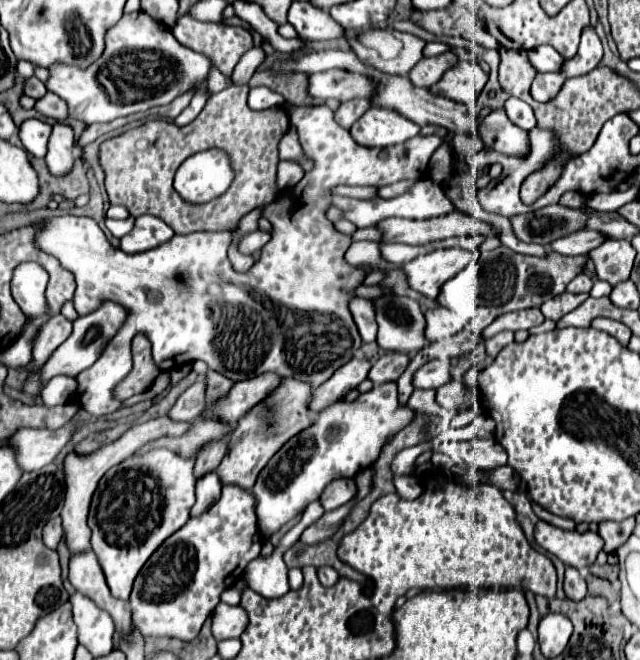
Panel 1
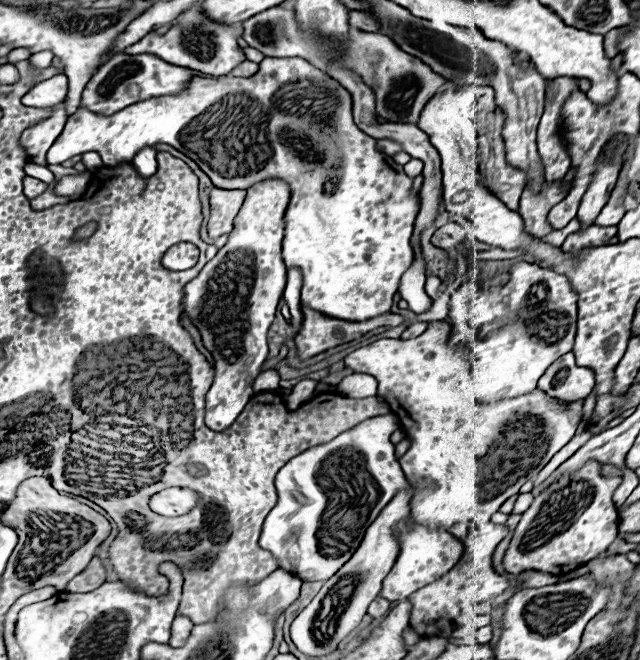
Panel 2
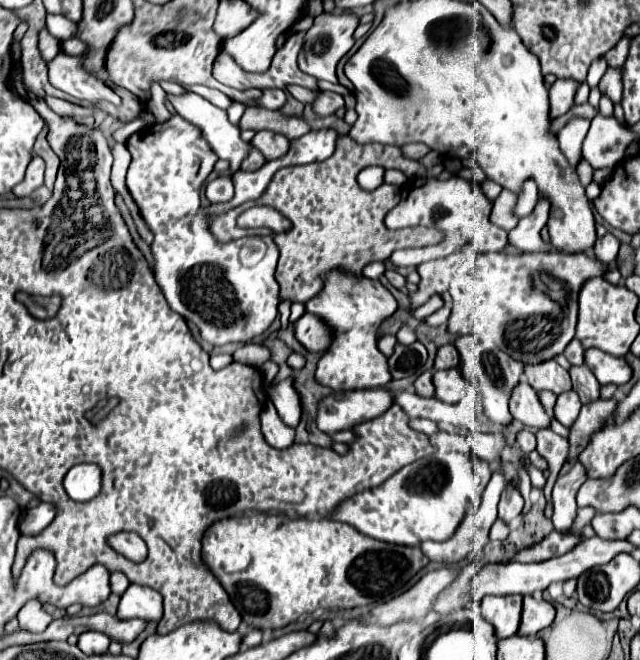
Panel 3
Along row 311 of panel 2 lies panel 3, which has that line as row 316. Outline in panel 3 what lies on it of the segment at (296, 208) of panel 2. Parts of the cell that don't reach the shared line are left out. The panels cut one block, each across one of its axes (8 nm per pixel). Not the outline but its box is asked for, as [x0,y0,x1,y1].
[305,276,398,390]

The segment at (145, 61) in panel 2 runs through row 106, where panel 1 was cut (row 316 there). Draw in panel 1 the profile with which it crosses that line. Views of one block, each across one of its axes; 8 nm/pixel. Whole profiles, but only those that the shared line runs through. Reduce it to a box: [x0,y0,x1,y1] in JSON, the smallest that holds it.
[38,302,126,384]

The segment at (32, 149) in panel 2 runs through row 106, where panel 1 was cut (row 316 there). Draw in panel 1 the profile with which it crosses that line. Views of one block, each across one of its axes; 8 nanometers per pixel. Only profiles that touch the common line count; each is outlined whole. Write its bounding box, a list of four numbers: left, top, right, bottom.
[32,314,72,366]

